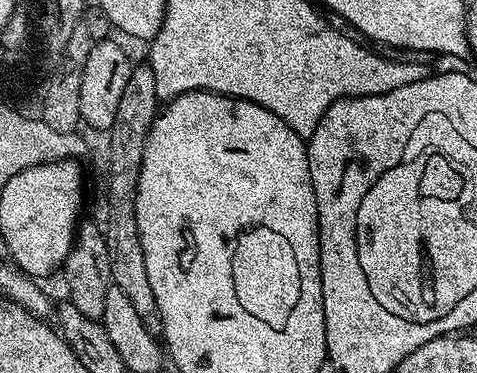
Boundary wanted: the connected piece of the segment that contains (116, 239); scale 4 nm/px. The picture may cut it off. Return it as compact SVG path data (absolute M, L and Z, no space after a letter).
M148 62L137 63L130 74L130 82L126 82L122 102L118 104L118 118L114 120L114 126L110 130L112 145L108 148L108 160L112 165L108 168L108 196L112 199L112 213L108 216L108 225L105 223L102 228L106 250L110 250L113 285L121 288L130 302L134 302L138 318L142 318L142 322L146 322L146 326L154 333L161 331L160 311L154 298L154 290L150 290L150 274L146 274L146 254L142 252L142 238L138 234L134 197L142 156L157 111L158 97L152 65Z

